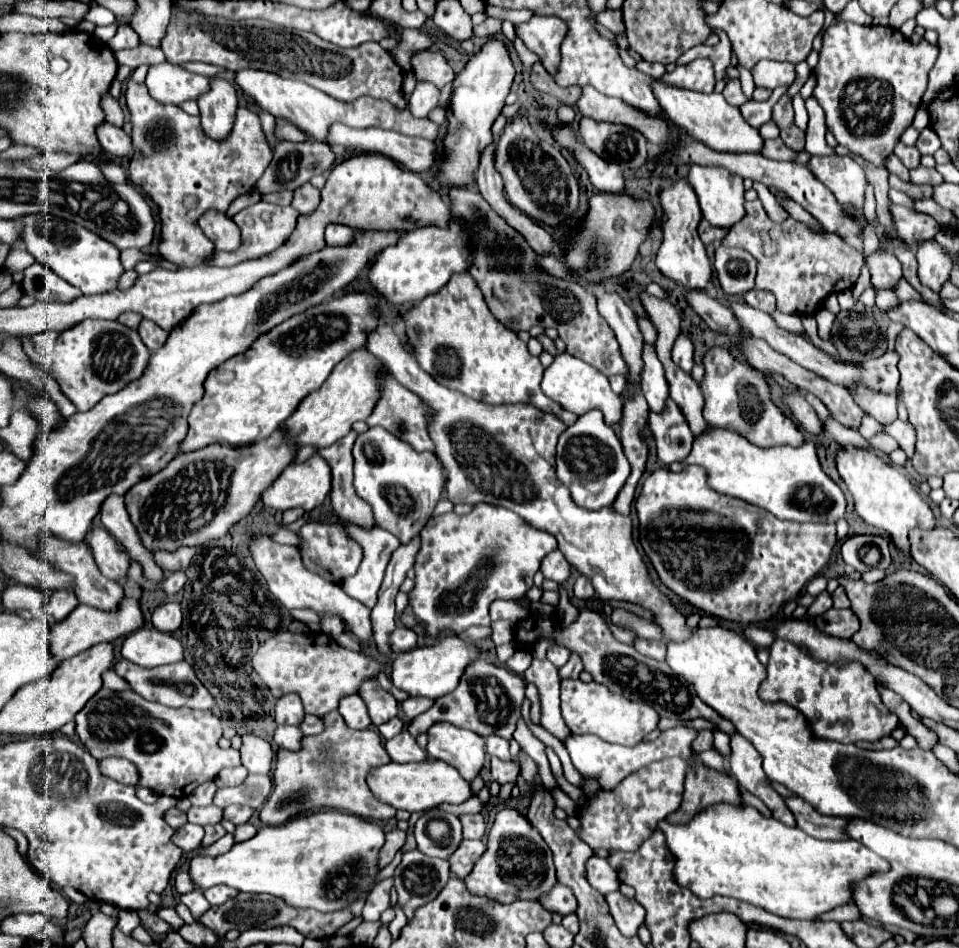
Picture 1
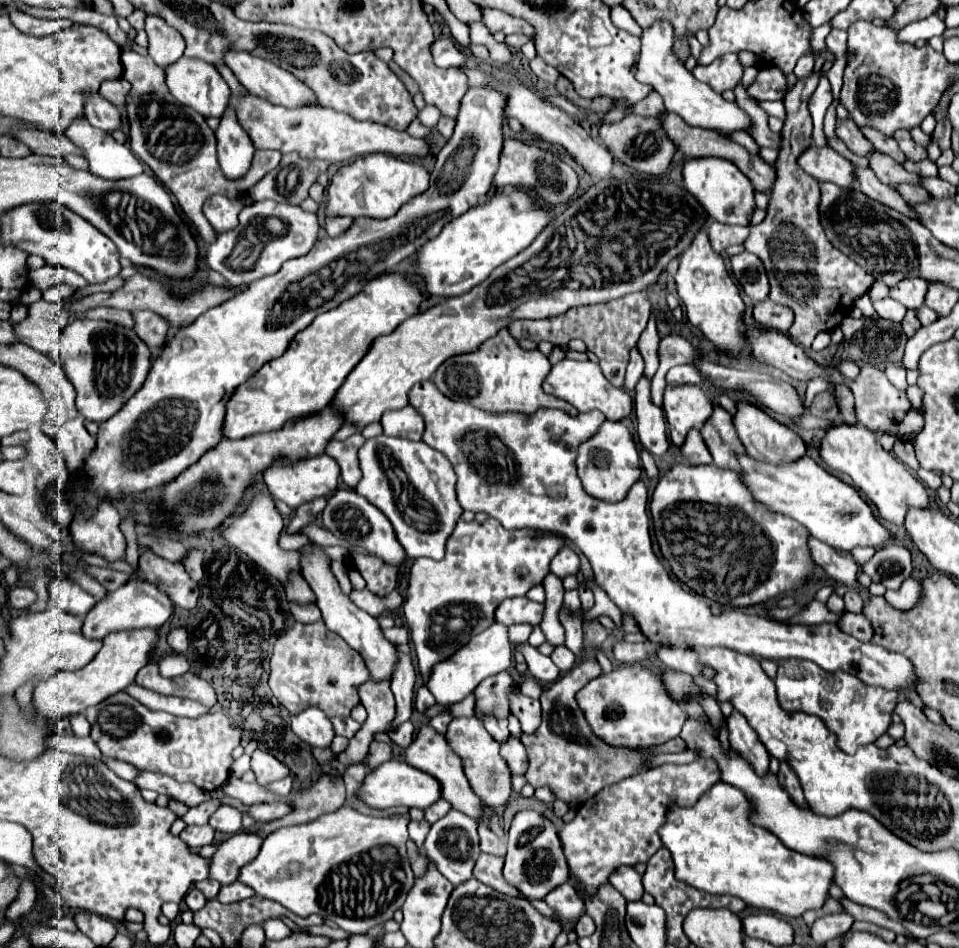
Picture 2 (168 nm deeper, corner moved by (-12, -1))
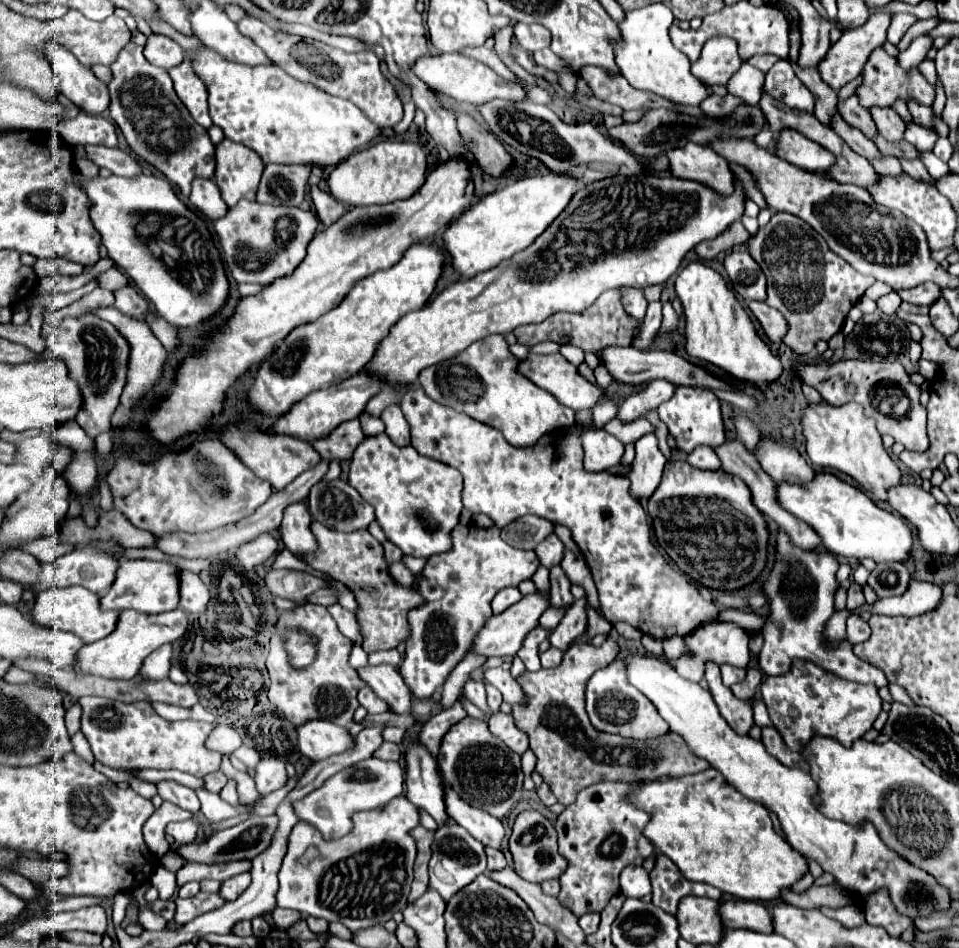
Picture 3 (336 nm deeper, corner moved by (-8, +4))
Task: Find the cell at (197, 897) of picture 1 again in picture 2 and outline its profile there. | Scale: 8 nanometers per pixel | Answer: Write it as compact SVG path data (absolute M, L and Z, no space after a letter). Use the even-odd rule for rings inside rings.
M192 888L184 900L186 900L186 906L188 906L192 912L194 912L194 910L200 910L200 908L206 904L206 898L204 898L204 894L202 894L198 888Z

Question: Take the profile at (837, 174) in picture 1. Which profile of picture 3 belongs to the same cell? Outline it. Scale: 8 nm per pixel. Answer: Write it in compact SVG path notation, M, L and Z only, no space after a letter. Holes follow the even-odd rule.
M784 129L776 137L776 155L806 171L826 171L836 163L828 149L792 129Z

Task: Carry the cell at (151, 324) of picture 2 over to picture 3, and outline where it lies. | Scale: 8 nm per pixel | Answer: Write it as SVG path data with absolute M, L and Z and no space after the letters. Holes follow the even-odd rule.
M132 285L128 287L122 287L120 291L114 291L114 297L116 297L116 303L114 307L132 317L132 319L138 319L138 321L144 321L150 313L150 303L146 301L144 295L140 295Z

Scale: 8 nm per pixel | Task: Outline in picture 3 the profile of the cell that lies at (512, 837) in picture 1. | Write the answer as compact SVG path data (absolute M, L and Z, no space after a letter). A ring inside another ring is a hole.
M536 809L522 811L512 827L510 839L508 839L508 849L512 853L514 861L514 873L520 875L522 879L530 883L542 883L548 879L558 879L564 869L566 869L566 859L558 853L558 843L556 843L556 831L552 823Z

